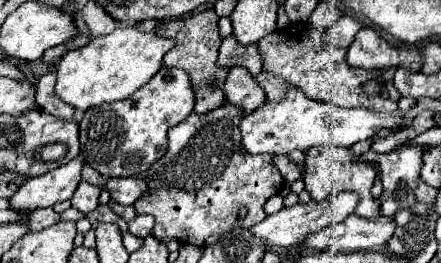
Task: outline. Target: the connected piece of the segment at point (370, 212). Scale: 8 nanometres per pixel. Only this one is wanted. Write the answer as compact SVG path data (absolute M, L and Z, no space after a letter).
M312 147L312 151L306 151L306 173L304 183L306 189L312 193L312 199L322 201L322 197L330 197L336 191L354 191L360 195L360 203L356 207L356 215L362 215L366 219L378 217L378 203L370 195L372 183L376 179L376 165L374 163L362 163L356 161L352 149L348 147Z

